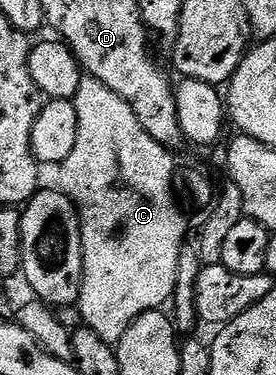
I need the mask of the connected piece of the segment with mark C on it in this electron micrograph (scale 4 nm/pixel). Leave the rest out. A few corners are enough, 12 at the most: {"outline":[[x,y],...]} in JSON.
{"outline":[[90,76],[59,186],[76,306],[115,344],[177,286],[177,166]]}

